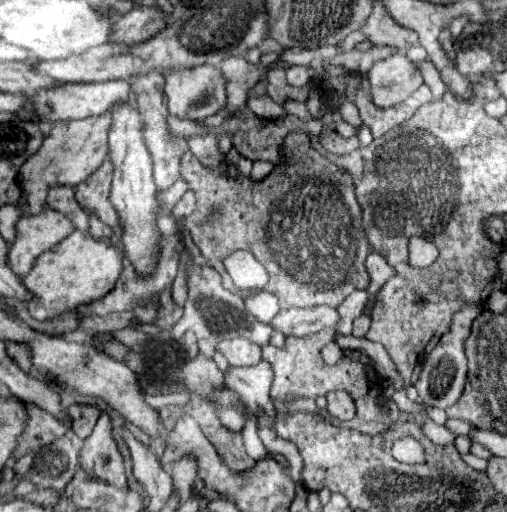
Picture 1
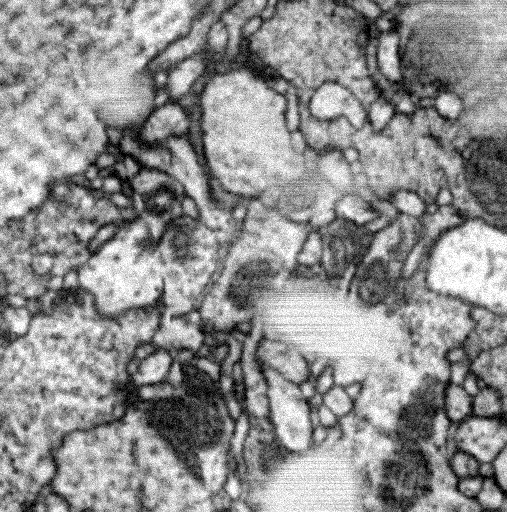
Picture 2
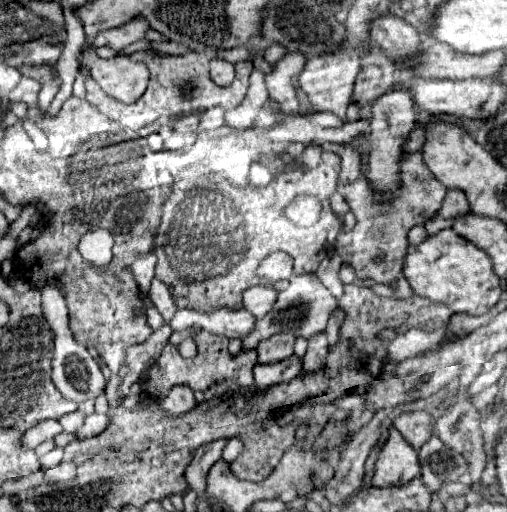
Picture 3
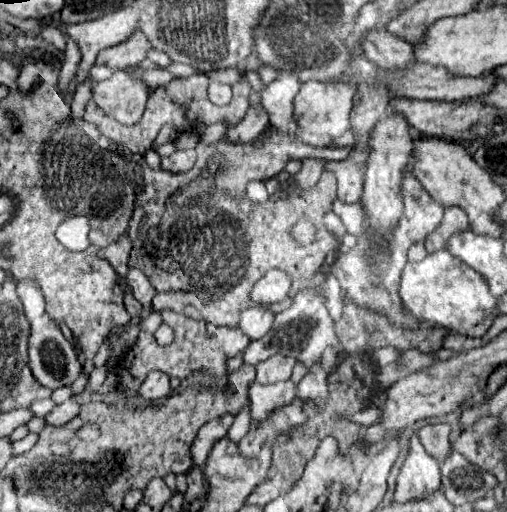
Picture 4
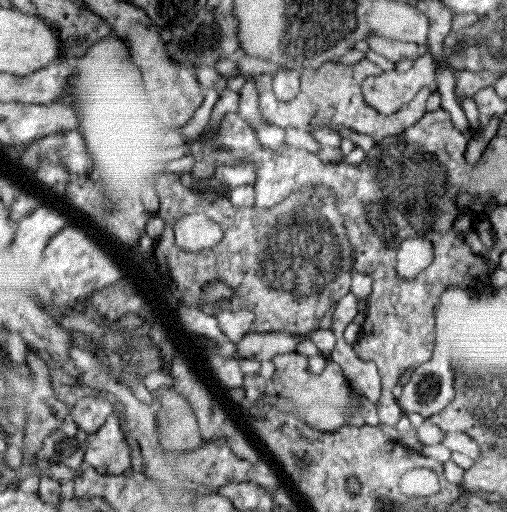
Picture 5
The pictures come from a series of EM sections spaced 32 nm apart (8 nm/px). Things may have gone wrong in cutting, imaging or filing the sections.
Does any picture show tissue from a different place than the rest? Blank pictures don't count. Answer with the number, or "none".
2

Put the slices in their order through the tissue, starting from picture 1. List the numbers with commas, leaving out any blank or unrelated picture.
1, 4, 3, 5

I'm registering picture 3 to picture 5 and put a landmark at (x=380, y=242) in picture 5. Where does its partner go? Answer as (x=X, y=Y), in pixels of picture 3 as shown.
(x=129, y=230)

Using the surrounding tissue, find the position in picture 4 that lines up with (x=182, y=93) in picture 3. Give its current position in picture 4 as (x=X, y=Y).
(x=180, y=114)

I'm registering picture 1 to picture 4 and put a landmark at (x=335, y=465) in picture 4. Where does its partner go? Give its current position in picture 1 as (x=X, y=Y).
(x=182, y=447)

